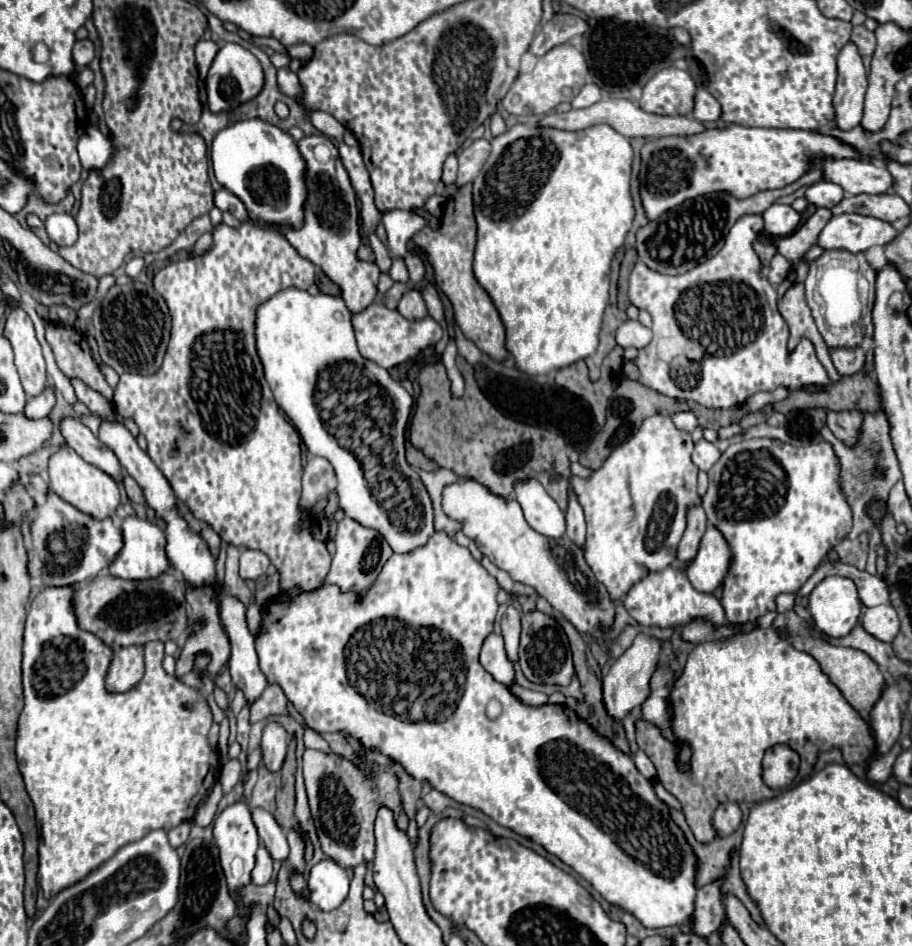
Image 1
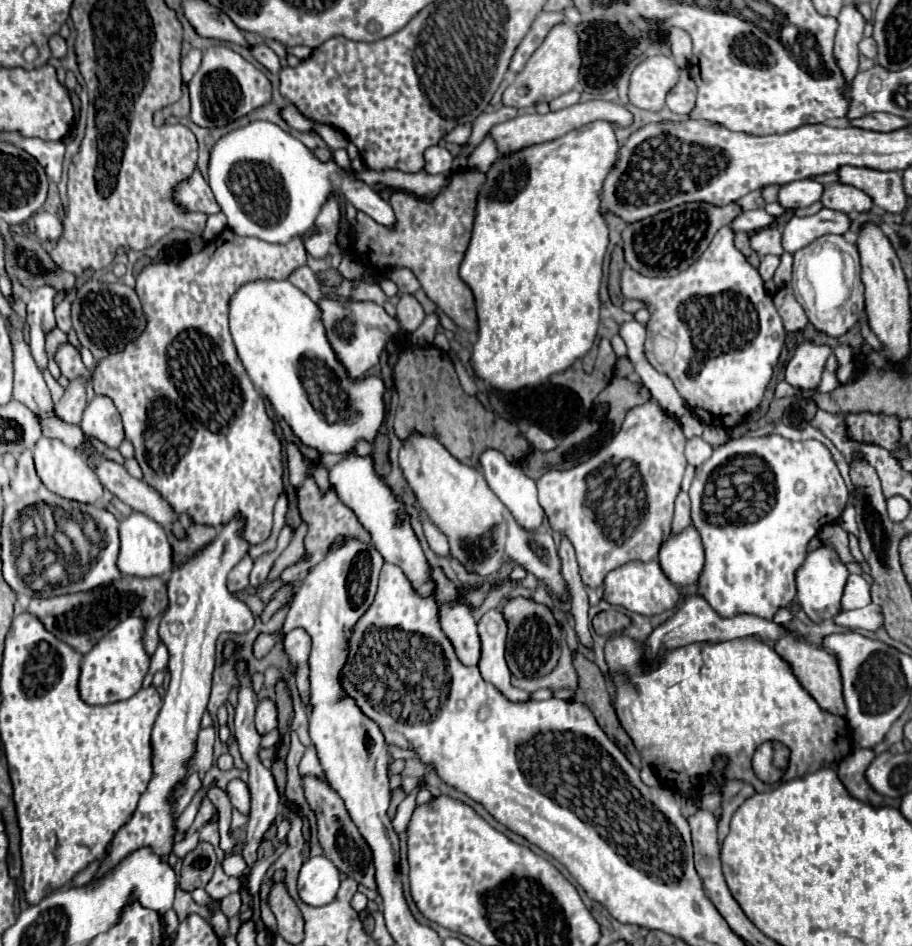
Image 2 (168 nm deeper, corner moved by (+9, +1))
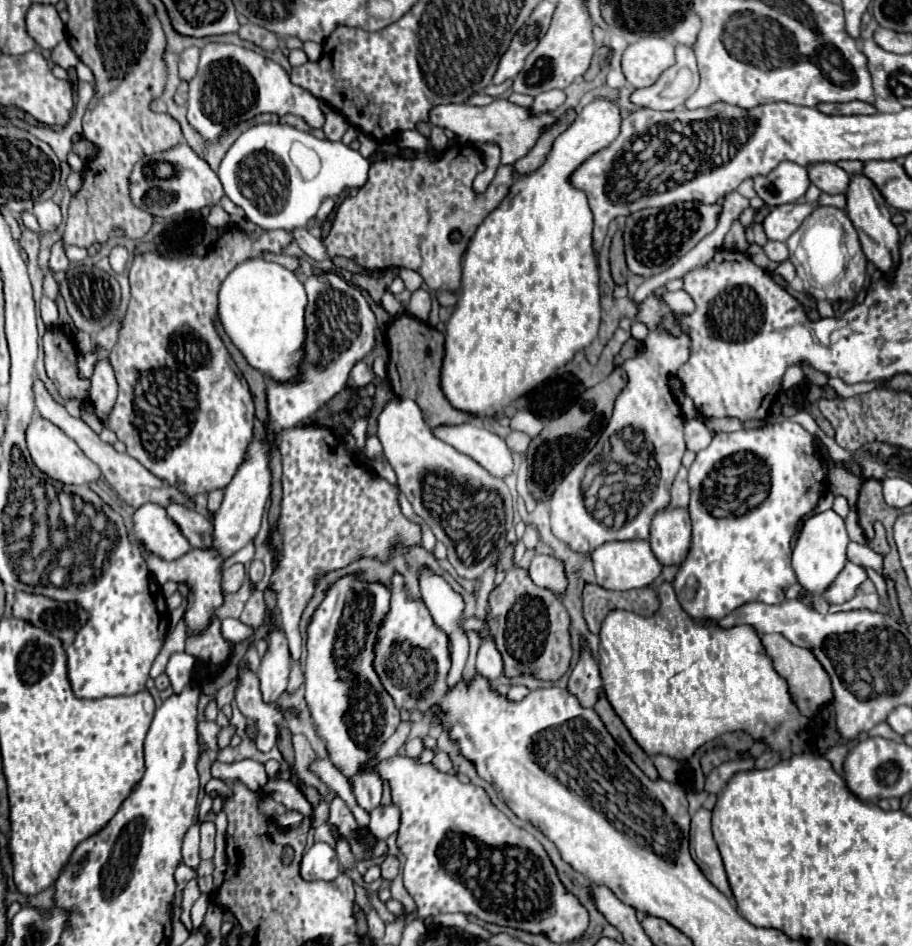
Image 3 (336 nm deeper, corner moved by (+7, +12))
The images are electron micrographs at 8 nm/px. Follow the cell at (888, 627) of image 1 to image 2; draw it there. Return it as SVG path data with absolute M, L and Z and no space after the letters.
M868 604L858 610L838 612L832 618L832 622L850 630L876 630L878 626L882 626L882 612L880 612L880 606Z

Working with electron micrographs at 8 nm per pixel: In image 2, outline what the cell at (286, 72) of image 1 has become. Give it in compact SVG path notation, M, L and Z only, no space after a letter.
M256 44L256 46L250 46L250 54L262 64L266 66L270 72L280 72L280 62L278 62L278 56L266 46L266 44Z

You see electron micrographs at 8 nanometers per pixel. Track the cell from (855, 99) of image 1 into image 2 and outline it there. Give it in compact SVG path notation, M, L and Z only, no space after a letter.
M848 4L840 10L838 24L840 26L836 32L834 56L838 58L838 64L840 64L846 80L852 82L852 76L856 76L856 72L858 72L858 42L862 40L864 18L854 4Z

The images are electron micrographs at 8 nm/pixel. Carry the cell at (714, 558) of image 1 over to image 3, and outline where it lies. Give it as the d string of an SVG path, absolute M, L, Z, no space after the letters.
M688 509L660 511L650 527L650 545L662 565L680 565L690 551Z

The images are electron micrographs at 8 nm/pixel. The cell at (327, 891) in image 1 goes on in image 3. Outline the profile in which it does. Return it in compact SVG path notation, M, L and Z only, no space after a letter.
M314 843L302 857L300 875L304 881L334 881L340 875L336 851L326 843Z

